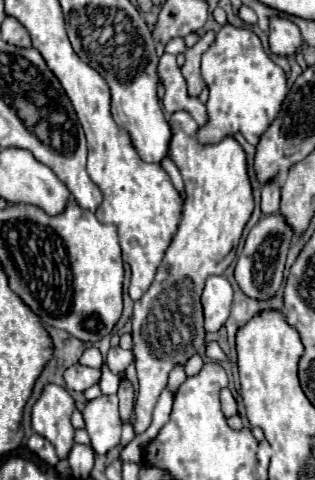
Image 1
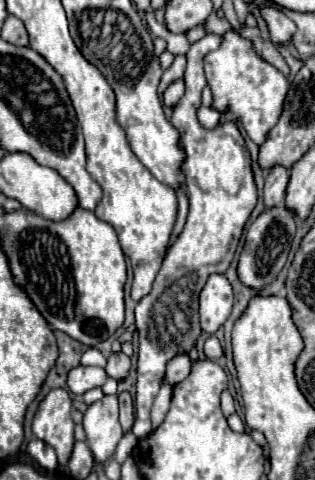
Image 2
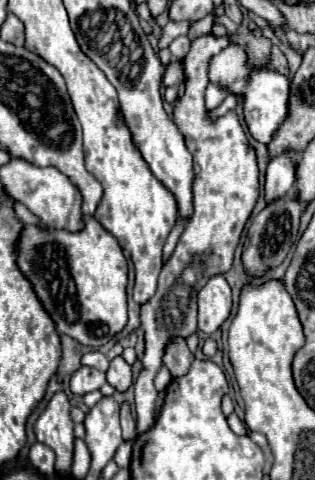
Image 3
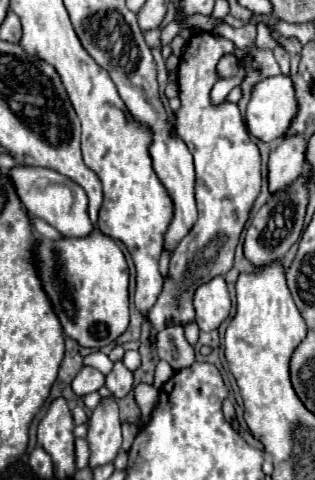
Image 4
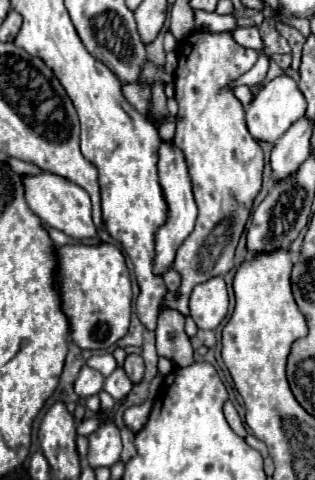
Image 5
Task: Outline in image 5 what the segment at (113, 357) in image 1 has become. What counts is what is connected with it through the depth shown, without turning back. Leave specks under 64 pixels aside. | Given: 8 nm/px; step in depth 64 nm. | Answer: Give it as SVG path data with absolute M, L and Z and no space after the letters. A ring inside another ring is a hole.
M116 368L104 382L104 390L114 398L114 400L120 400L124 398L130 390L132 390L132 382L130 378L126 376L126 372L122 368Z

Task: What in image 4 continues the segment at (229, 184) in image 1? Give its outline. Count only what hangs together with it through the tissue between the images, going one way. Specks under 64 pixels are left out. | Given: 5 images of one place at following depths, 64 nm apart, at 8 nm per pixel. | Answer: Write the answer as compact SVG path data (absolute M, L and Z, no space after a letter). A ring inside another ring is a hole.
M198 32L186 42L186 50L178 64L176 82L182 104L176 114L176 136L194 156L196 204L200 216L192 232L176 246L176 252L170 258L170 278L166 280L162 294L148 316L152 336L156 336L156 332L162 330L170 320L182 324L194 320L194 290L214 276L224 276L232 268L240 232L244 230L250 208L260 192L260 150L248 136L238 104L224 100L222 104L214 106L210 100L210 90L220 80L216 66L222 56L234 54L234 50L236 46L222 36ZM140 384L134 394L136 394L136 402L140 406L140 416L144 422L148 422L148 416L152 414L152 408L156 406L156 388L148 386L148 384Z

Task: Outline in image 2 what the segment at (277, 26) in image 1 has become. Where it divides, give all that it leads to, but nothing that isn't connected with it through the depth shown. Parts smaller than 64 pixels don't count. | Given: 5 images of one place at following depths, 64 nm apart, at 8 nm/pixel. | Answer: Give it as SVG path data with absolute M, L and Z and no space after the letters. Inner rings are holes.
M262 6L260 8L260 16L266 20L268 30L270 30L270 38L272 38L274 44L286 44L286 42L290 42L292 34L296 32L296 24L288 16L284 16L274 6Z

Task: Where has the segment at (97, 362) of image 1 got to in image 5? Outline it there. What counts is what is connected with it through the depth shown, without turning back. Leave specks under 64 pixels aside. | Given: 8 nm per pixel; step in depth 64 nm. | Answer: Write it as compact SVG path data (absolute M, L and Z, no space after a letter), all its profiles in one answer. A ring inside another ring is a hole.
M102 354L102 356L92 356L88 362L86 362L90 368L102 372L104 376L110 376L114 370L116 370L116 360L112 354Z

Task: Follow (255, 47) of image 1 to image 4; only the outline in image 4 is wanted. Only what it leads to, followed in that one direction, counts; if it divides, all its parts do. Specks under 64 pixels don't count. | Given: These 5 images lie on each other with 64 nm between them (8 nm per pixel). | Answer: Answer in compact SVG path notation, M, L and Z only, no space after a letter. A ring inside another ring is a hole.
M234 54L224 56L224 60L220 60L220 64L218 64L218 72L220 72L222 78L230 78L230 76L234 76L234 74L238 72L236 56L234 56ZM290 76L264 78L252 90L252 100L246 108L246 126L254 138L258 138L262 142L274 142L276 138L282 138L286 134L286 130L288 130L290 122L296 118L296 114L298 114L298 100L296 100L296 92L294 92L294 84L292 84Z

